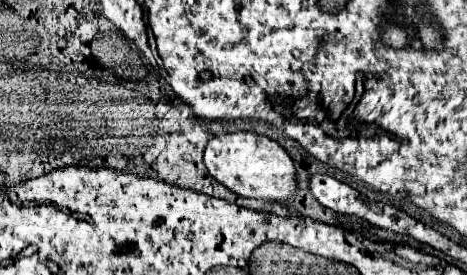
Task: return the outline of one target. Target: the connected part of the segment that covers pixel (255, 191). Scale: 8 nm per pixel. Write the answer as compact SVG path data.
M235 132L213 136L205 148L205 166L209 174L247 198L267 198L267 200L289 200L295 194L295 166L291 156L271 138L255 132Z

